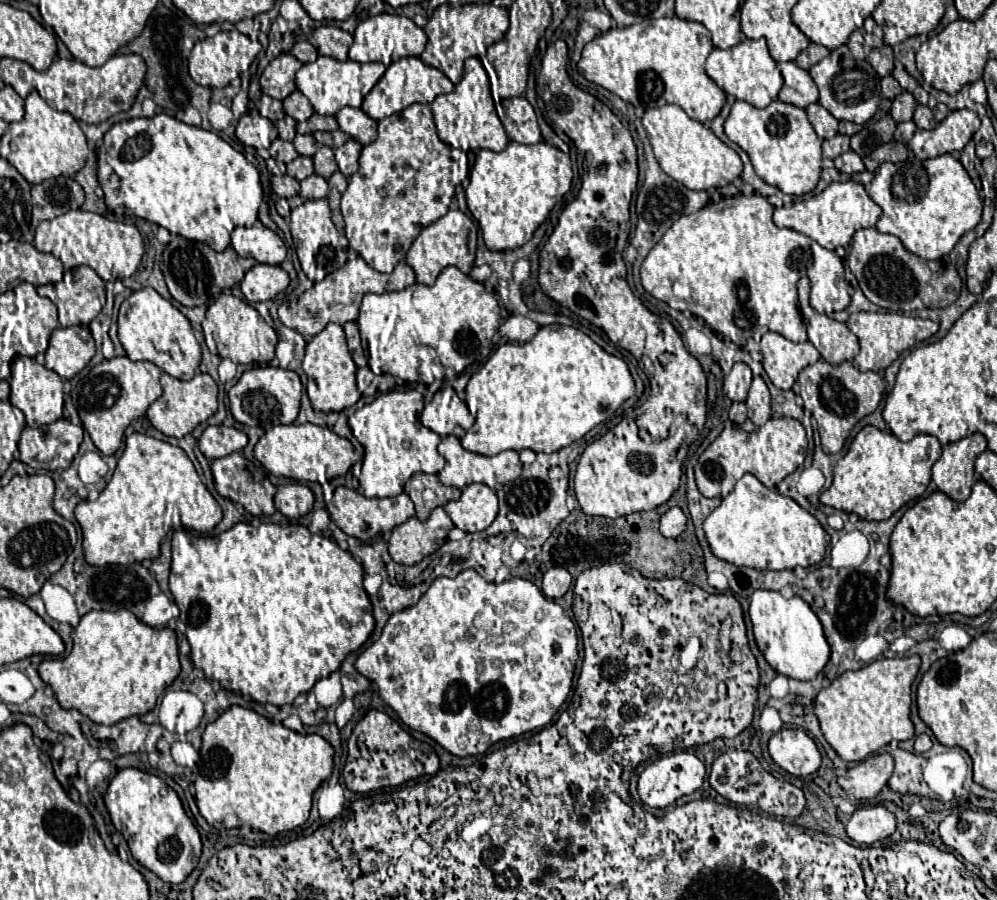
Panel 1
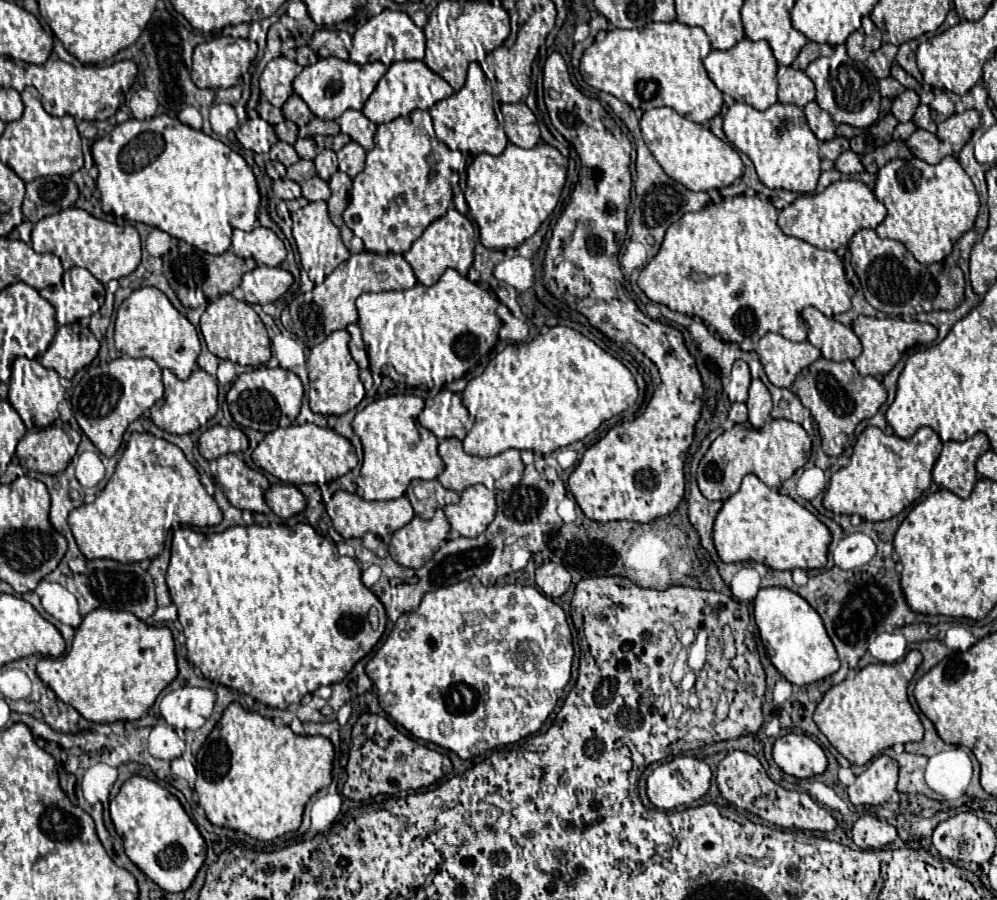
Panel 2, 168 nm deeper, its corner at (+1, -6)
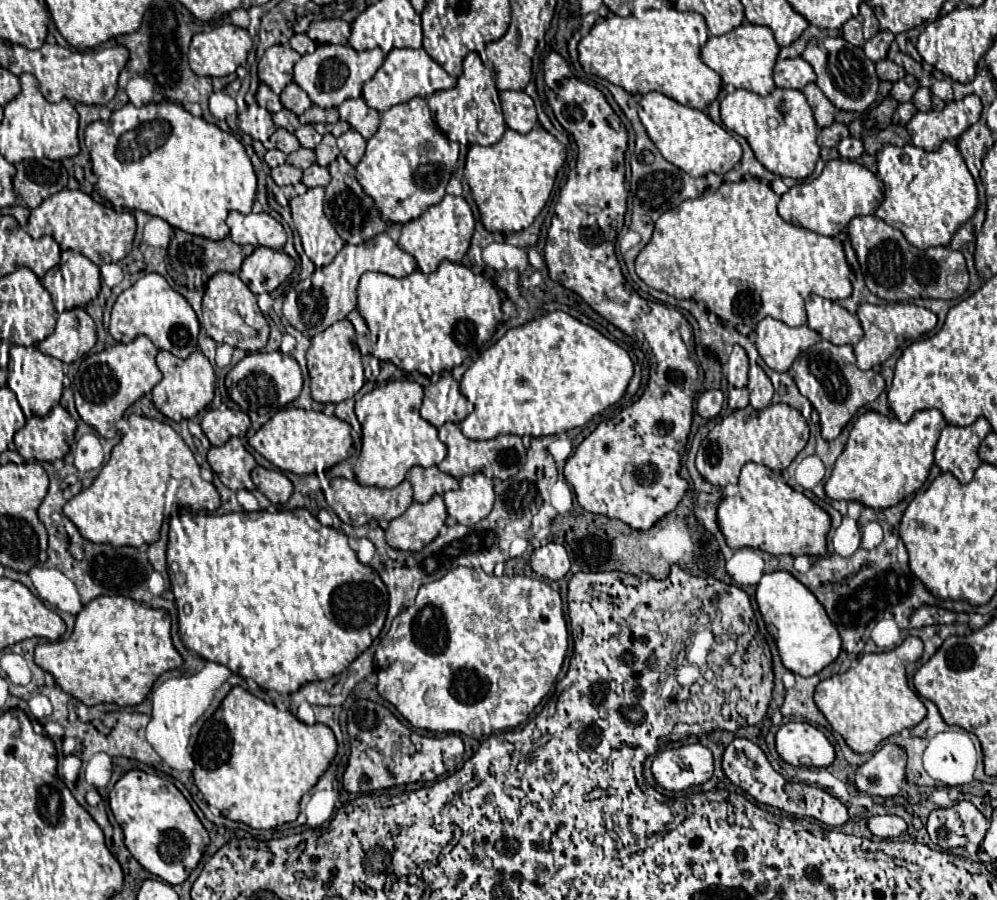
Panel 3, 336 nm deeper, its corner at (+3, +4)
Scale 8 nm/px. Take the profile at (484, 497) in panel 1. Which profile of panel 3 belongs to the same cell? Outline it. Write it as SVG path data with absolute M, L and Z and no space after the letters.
M483 473L463 477L457 491L445 493L447 513L467 527L485 519L493 509L493 501L493 481Z

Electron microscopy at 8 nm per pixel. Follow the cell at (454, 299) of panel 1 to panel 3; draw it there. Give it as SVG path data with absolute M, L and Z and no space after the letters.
M443 261L437 271L425 275L419 269L403 279L395 279L385 273L365 273L359 281L359 303L357 309L365 319L371 333L373 355L381 361L395 363L401 371L413 373L419 371L427 377L441 371L451 371L471 357L483 343L487 343L497 323L501 321L501 297L491 281L483 275L475 275L469 267Z

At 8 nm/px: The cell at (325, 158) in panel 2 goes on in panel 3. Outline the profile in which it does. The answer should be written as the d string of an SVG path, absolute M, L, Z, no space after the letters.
M325 133L323 135L323 141L315 147L315 153L317 153L317 163L323 165L323 167L327 167L331 161L335 161L337 155L339 155L335 137L331 133Z

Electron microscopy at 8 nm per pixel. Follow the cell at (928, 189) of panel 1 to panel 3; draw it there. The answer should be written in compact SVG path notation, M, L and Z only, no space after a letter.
M943 141L933 153L915 145L885 145L877 155L877 177L885 185L885 201L875 215L887 225L899 229L917 249L949 245L955 231L973 217L979 195L975 181L959 153L957 145Z

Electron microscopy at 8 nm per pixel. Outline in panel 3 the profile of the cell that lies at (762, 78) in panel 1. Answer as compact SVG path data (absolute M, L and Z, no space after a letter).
M743 23L719 37L709 37L701 49L703 63L711 67L715 73L719 73L723 83L759 95L769 95L775 89L773 67L777 55L779 55L779 45L773 39L773 31L767 25L753 25L753 23Z

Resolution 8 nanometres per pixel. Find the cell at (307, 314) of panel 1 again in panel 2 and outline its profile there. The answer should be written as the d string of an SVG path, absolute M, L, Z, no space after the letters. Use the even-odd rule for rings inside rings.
M367 251L351 255L345 263L341 263L327 279L323 286L315 286L315 293L305 299L297 297L291 305L287 305L281 313L281 323L287 331L295 333L307 347L315 347L325 337L329 337L337 329L345 329L351 323L357 323L357 309L355 299L365 291L405 291L417 283L417 277L411 265L401 255L371 255ZM322 287L324 289L322 289ZM291 319L291 325L289 325Z

